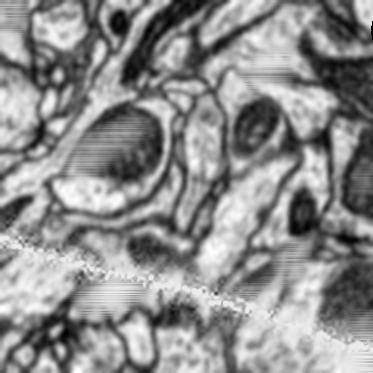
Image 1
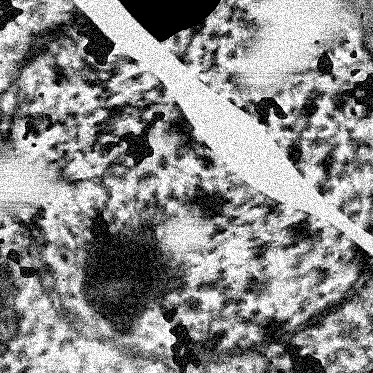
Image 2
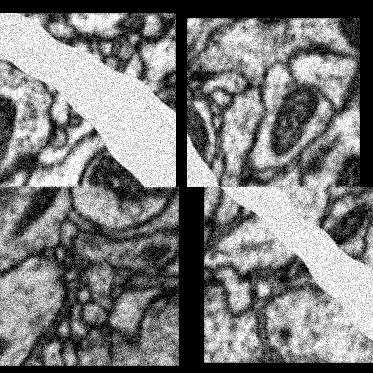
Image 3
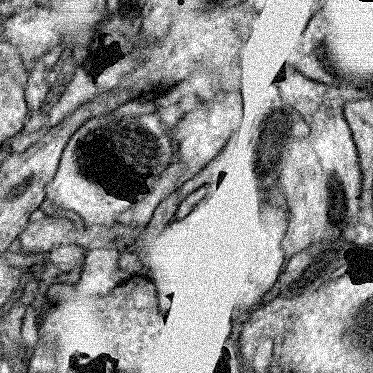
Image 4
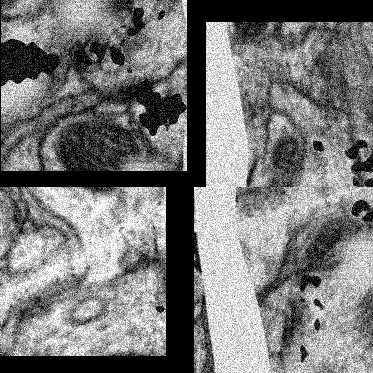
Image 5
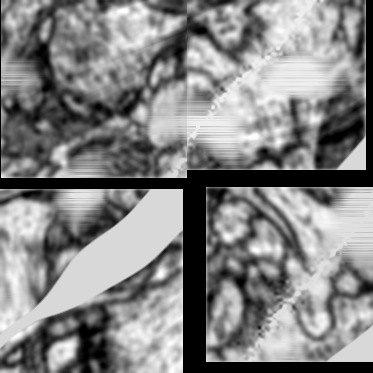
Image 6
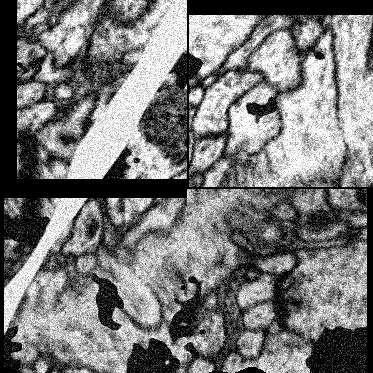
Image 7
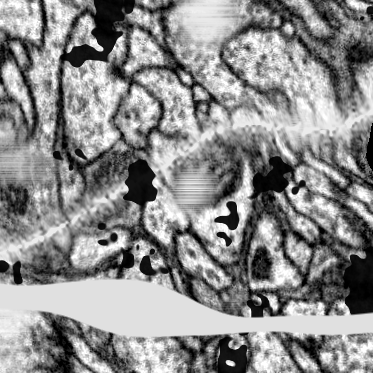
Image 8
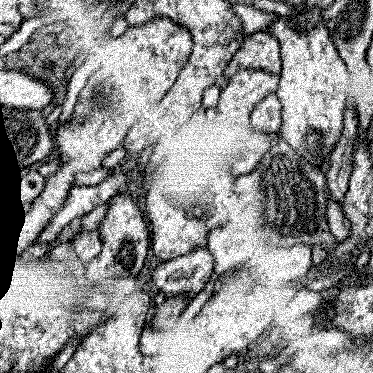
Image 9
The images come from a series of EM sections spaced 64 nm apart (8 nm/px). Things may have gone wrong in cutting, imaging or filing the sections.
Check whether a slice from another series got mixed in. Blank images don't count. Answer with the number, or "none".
2

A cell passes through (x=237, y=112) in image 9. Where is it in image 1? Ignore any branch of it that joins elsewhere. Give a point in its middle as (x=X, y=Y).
(x=204, y=143)

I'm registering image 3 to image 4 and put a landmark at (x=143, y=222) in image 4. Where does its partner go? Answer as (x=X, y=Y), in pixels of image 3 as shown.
(x=174, y=231)

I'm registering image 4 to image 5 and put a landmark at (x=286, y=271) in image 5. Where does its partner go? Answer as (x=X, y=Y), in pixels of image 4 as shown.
(x=278, y=289)

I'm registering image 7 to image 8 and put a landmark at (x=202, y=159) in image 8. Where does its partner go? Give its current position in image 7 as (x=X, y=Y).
(x=182, y=125)

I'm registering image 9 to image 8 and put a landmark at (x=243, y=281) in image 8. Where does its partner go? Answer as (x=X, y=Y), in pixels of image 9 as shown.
(x=145, y=276)

